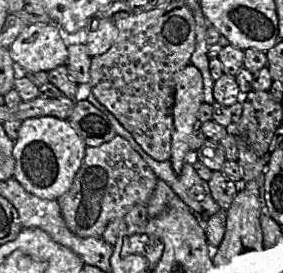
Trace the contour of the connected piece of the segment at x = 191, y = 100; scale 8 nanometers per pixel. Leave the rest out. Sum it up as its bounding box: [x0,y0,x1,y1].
[170,64,204,174]

